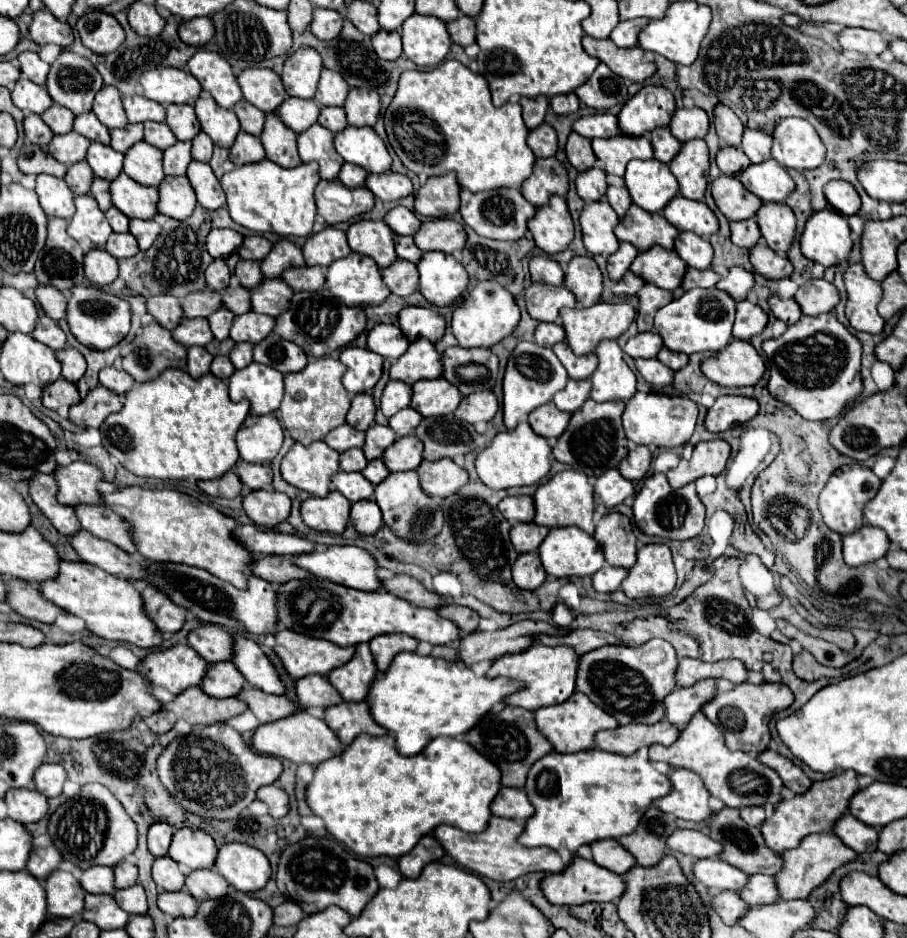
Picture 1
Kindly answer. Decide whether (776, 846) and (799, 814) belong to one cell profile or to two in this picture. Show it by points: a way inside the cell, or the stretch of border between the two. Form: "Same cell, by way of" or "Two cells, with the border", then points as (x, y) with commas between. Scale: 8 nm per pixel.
Same cell, by way of (783, 830)

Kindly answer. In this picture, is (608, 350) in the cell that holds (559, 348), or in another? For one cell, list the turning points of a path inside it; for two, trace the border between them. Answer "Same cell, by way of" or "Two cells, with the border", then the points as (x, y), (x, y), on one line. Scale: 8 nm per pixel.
Two cells, with the border (591, 379), (599, 363), (599, 359), (598, 357), (596, 357), (595, 352)

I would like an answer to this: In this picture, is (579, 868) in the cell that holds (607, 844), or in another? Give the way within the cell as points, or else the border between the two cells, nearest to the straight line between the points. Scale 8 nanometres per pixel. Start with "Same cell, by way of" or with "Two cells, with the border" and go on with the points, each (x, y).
Two cells, with the border (593, 860), (598, 865), (601, 865), (602, 867), (605, 867), (606, 869), (609, 869), (610, 871), (613, 871), (614, 873), (623, 876)

